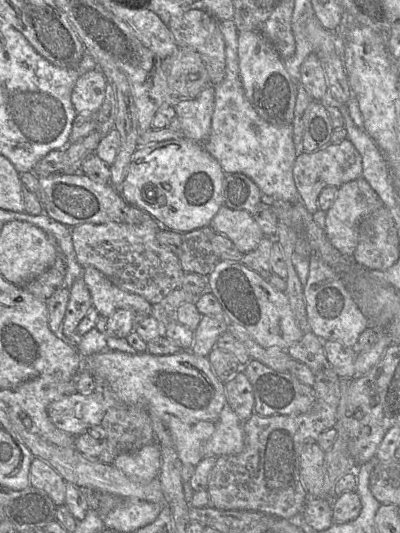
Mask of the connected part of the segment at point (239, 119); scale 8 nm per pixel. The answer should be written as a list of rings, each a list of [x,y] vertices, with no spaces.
[[[233,20],[219,21],[225,42],[225,76],[214,88],[214,113],[209,137],[203,148],[216,159],[225,174],[242,173],[252,179],[266,200],[302,203],[293,178],[293,165],[300,151],[293,140],[292,125],[276,126],[261,118],[245,95],[239,72],[238,30]]]

